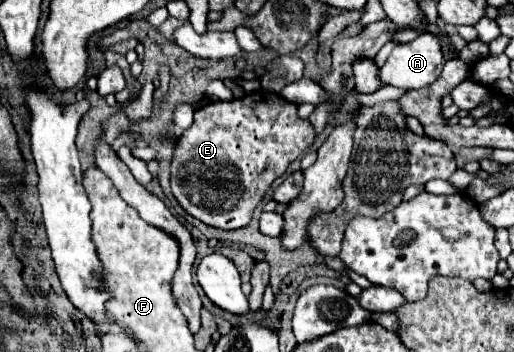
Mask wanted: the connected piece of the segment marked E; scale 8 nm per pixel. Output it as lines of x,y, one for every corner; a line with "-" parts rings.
257,90
231,102
211,102
195,112
193,126
177,140
171,162
173,196
191,216
213,228
243,228
265,192
313,140
313,124
301,120
297,106
279,94

